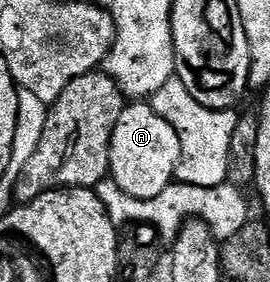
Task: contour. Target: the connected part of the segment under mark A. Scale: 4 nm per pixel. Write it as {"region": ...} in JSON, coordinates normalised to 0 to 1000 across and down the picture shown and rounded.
{"region":[[[541,362],[470,365],[467,387],[444,404],[444,433],[430,433],[430,461],[415,482],[407,521],[407,621],[404,628],[489,702],[563,706],[622,656],[648,649],[659,621],[659,578],[674,557],[667,489],[652,461],[578,390]]]}

